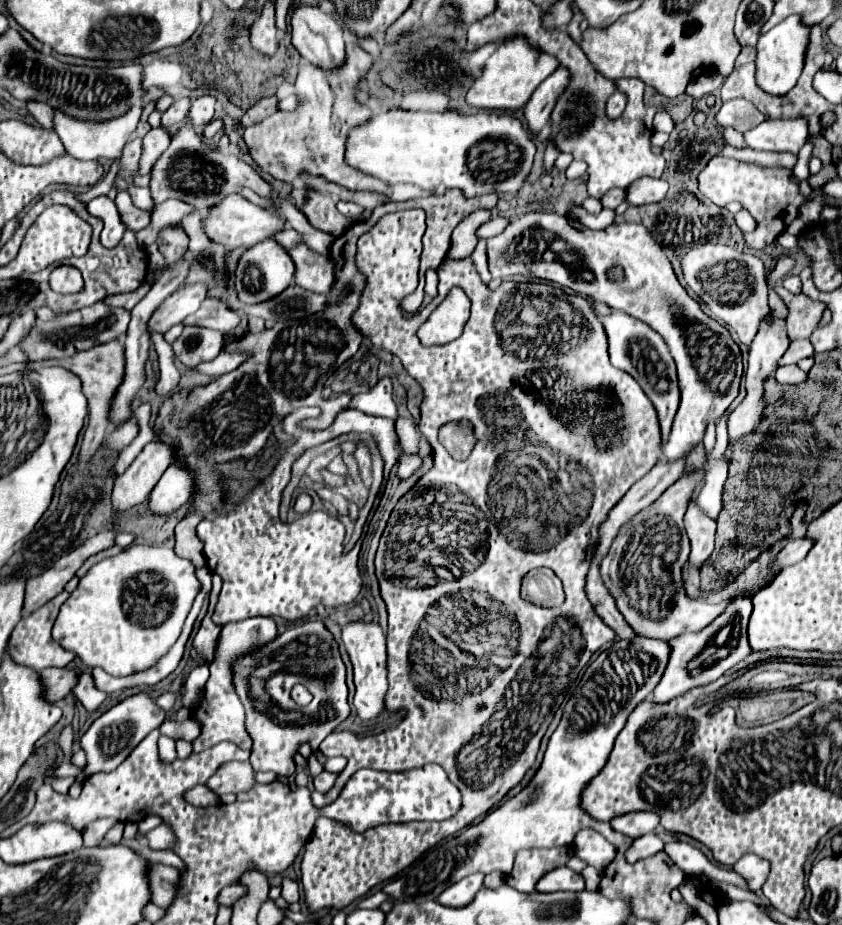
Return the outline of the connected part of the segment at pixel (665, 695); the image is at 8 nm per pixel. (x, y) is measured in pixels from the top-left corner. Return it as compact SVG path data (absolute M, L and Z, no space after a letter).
M737 592L735 602L729 604L729 608L707 628L703 628L697 634L683 634L669 640L671 658L661 682L655 688L653 702L667 704L669 700L685 694L691 688L699 688L717 680L727 670L737 666L743 658L747 658L753 652L749 648L749 636L747 636L749 616L751 616L751 598L747 592Z

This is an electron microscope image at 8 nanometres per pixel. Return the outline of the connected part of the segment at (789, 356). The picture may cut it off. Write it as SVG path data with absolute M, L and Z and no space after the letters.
M809 338L795 340L795 342L791 342L789 350L783 354L779 364L781 366L785 366L785 364L797 364L801 358L807 358L807 356L813 356L813 346L811 346Z

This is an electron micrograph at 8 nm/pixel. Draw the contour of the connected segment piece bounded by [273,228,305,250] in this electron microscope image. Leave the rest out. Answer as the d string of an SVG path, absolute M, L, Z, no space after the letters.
M285 228L285 232L279 232L279 236L273 236L273 238L275 238L279 244L283 244L283 248L289 248L289 250L305 242L303 236L301 236L297 230L293 230L293 228Z

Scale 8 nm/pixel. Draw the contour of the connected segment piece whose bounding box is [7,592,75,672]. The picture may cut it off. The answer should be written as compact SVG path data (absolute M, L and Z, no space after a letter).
M61 592L59 596L55 596L53 600L49 600L45 606L41 606L37 612L33 612L33 614L27 616L27 618L23 618L23 620L15 626L15 630L13 630L11 638L9 638L9 644L7 644L7 652L9 652L9 656L11 656L17 664L29 666L29 668L41 672L43 668L67 666L67 664L75 658L73 652L63 650L63 648L51 638L51 626L53 626L55 618L57 618L57 612L59 612L61 604L63 604L67 598L69 598L69 592Z

